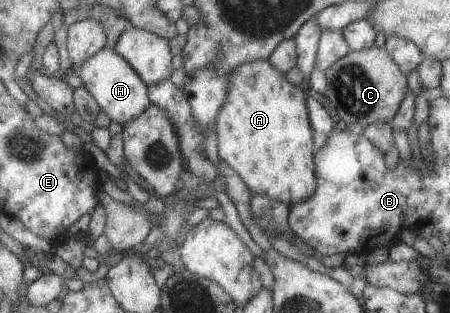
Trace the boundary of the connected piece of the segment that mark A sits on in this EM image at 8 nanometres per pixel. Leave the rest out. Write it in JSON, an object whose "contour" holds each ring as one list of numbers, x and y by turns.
{"contour":[[259,59,242,64,233,72,228,86,228,99,217,117,219,158,226,160,257,194,286,202,289,206,311,199,318,185,316,153,313,136,315,129,310,119,307,90,295,85,271,59]]}

